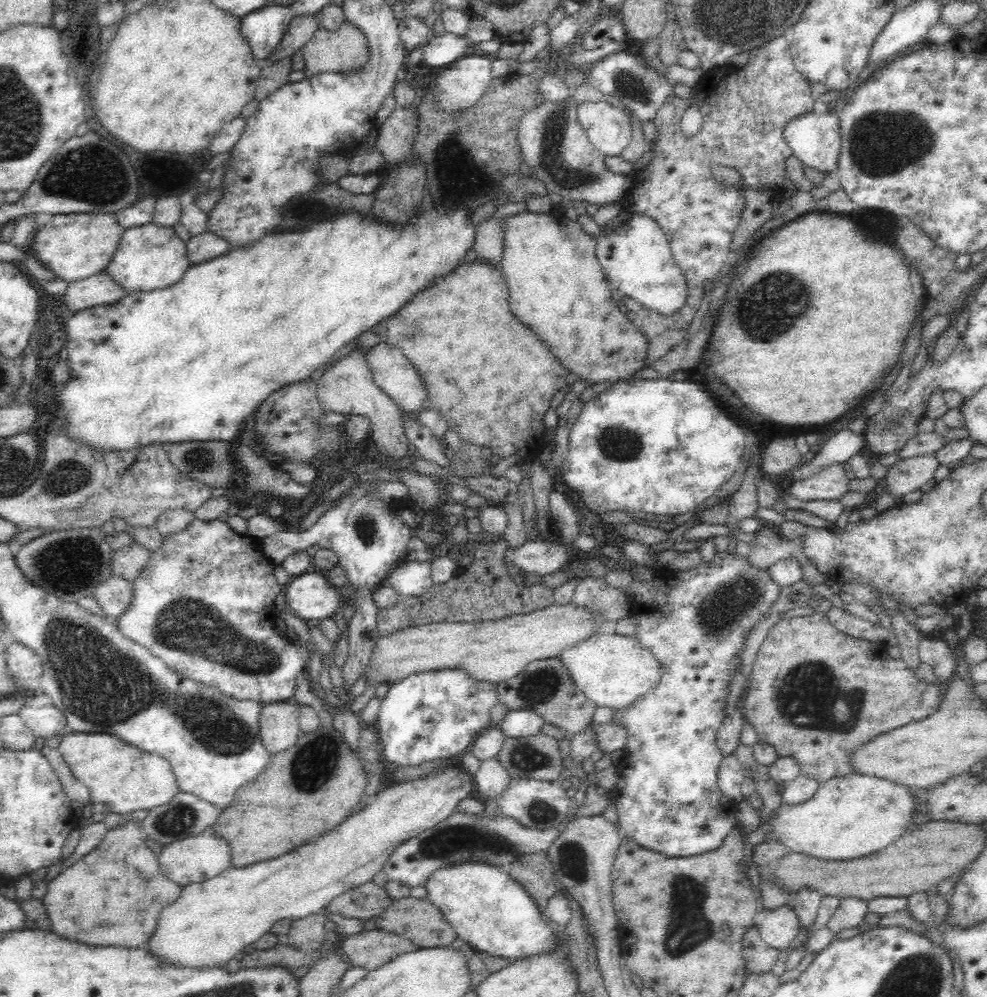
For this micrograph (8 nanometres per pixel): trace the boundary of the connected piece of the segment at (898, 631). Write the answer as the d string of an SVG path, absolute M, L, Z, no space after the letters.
M901 610L891 612L890 628L897 636L901 659L906 663L908 669L915 672L918 665L922 663L918 650L918 642L921 639L918 629L908 622Z

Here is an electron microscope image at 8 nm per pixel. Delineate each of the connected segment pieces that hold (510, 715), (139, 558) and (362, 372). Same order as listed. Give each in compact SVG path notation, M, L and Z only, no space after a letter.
M526 709L509 710L500 724L506 738L534 738L542 733L543 718Z
M137 543L130 546L130 548L122 548L118 552L113 552L112 572L114 575L118 575L133 584L147 567L150 555L151 553L144 546Z
M356 347L346 356L337 358L318 379L317 382L318 401L324 405L328 413L344 415L364 415L370 419L372 424L372 438L378 450L389 456L394 462L408 460L408 439L405 435L403 412L398 409L392 398L388 396L379 386L374 384L374 379L365 357L365 349Z

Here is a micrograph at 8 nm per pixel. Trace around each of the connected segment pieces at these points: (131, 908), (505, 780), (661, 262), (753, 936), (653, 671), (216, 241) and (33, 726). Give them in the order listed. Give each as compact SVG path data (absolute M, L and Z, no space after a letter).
M128 815L122 825L107 830L102 842L92 852L88 852L71 866L61 869L60 874L47 884L47 892L41 901L50 917L50 930L62 938L90 946L135 949L146 945L156 930L161 910L172 904L183 888L160 873L158 853L150 848L147 842L150 838L147 832L143 831L141 824L140 820Z
M488 760L480 764L480 772L476 774L474 780L477 797L496 801L502 793L506 792L512 779L500 765L500 761Z
M622 210L592 237L596 239L597 260L602 266L605 278L610 287L618 289L625 298L633 299L648 309L668 315L674 314L685 304L688 290L684 276L672 259L666 233L653 218L639 212Z
M754 924L743 934L742 956L749 972L771 972L778 960L779 949L769 947L761 937L759 927Z
M594 633L586 640L580 641L569 649L563 650L559 658L568 669L575 685L597 707L608 707L614 712L634 704L641 696L651 693L661 679L663 668L658 659L650 652L650 649L640 644L636 637L615 634Z
M210 231L191 235L185 243L189 266L211 260L232 248L228 241L210 233Z
M24 706L18 712L35 737L42 737L49 740L58 734L62 728L68 728L64 713L54 706L44 706L44 708L32 708Z

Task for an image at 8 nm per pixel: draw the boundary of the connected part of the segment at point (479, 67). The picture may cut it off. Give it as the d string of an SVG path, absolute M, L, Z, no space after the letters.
M470 55L452 62L435 83L437 106L450 110L468 110L483 96L492 77L492 62L484 56Z

